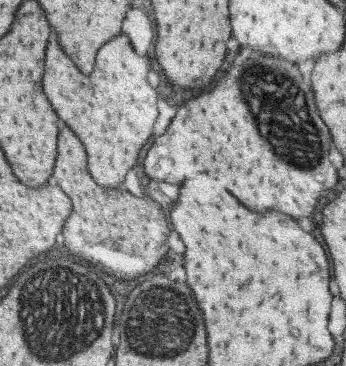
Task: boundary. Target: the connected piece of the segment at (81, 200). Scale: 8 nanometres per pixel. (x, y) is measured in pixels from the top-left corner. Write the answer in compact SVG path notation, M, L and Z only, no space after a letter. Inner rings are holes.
M69 128L59 134L59 156L53 176L59 188L71 198L73 206L63 228L65 248L69 252L85 258L87 264L101 264L105 274L119 280L137 280L159 266L161 258L167 254L165 242L171 232L161 206L147 198L147 194L135 197L124 188L97 186L85 166L85 148Z

